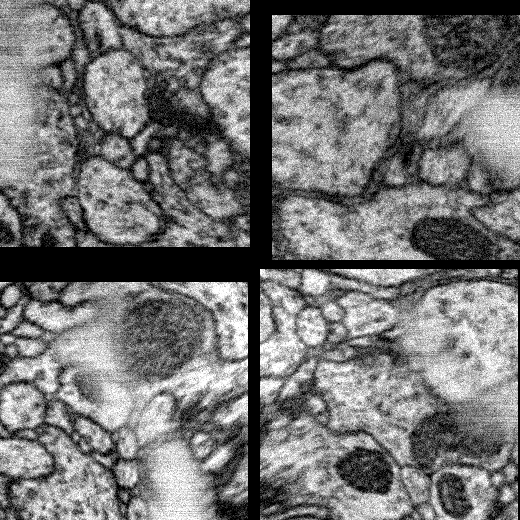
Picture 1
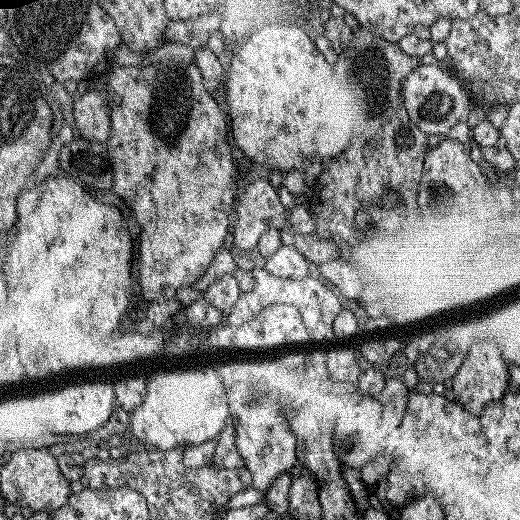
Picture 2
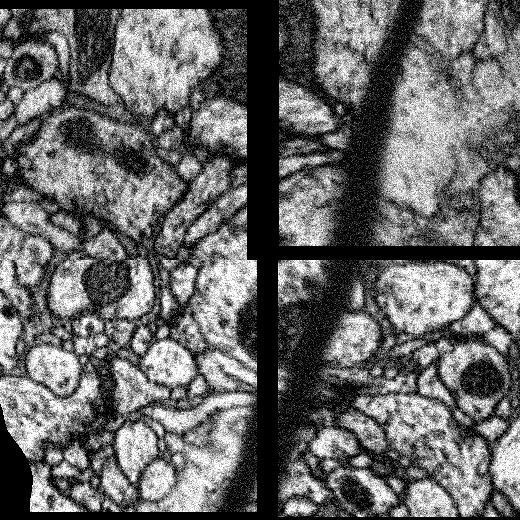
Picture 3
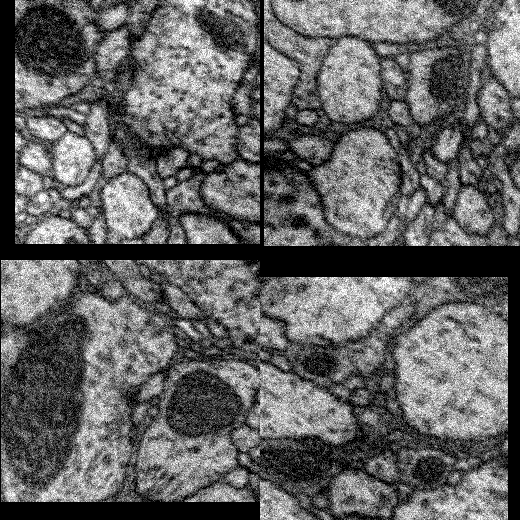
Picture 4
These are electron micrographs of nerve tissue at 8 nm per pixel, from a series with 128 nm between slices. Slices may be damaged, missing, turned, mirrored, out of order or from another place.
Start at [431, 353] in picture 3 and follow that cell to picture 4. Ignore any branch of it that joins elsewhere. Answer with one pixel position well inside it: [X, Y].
[399, 113]

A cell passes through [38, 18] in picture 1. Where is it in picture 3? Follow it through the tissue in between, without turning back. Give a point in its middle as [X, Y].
[474, 374]

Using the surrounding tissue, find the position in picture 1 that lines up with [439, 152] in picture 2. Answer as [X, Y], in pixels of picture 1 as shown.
[413, 494]

